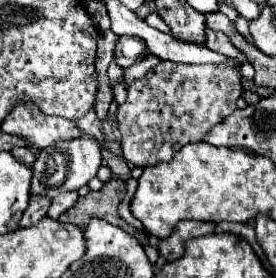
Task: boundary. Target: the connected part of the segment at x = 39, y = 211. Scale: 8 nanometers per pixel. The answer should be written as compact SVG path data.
M40 194L38 196L32 196L28 210L24 212L24 216L20 220L20 226L26 228L26 226L32 226L32 224L40 222L46 216L48 206L50 206L50 200L46 196L40 196Z

